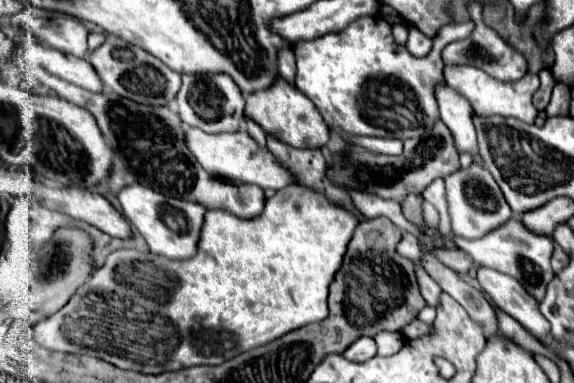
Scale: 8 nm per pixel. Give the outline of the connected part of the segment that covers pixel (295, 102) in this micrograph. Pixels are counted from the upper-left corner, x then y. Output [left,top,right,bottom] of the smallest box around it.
[247,77,329,149]

